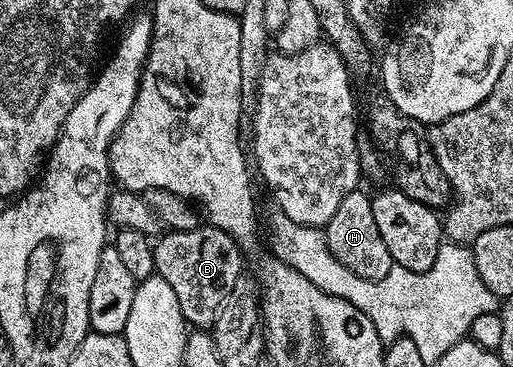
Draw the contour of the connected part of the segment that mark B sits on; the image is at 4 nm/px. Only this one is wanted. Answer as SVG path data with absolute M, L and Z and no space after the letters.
M208 224L190 230L169 230L156 239L156 277L167 280L179 300L179 312L193 328L211 328L227 300L231 288L242 278L242 247L227 232Z

